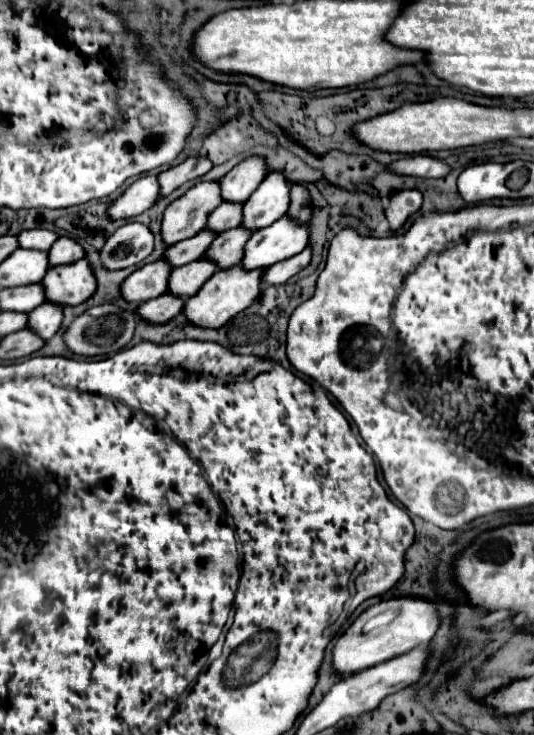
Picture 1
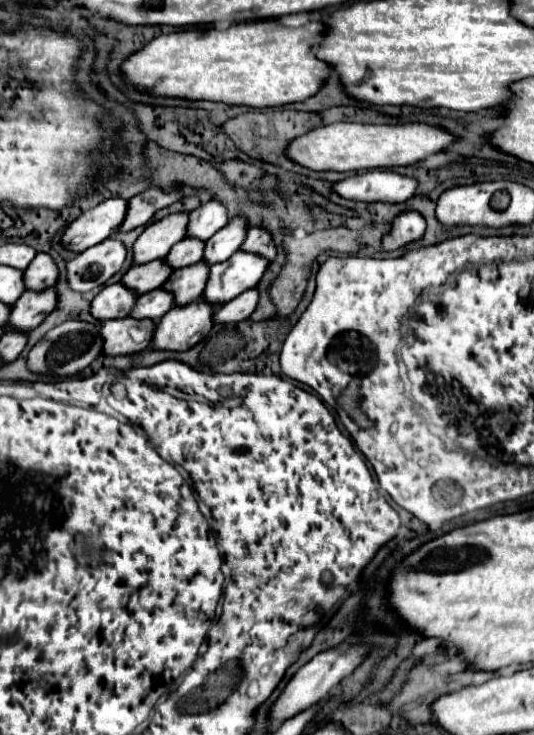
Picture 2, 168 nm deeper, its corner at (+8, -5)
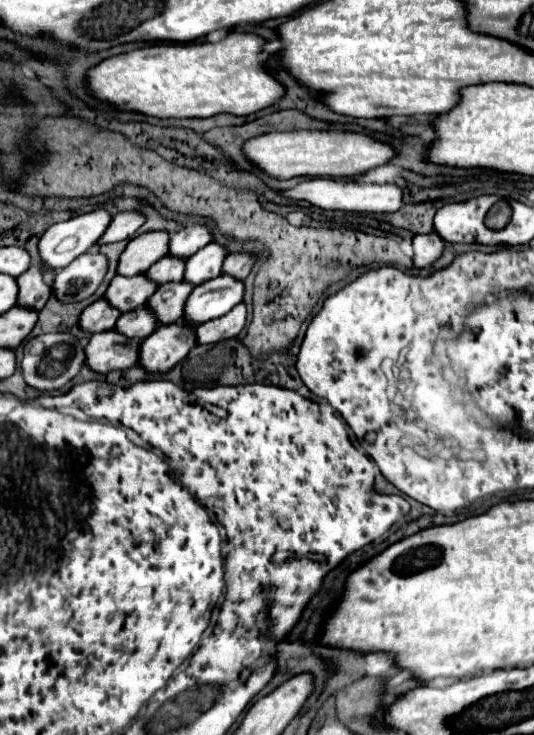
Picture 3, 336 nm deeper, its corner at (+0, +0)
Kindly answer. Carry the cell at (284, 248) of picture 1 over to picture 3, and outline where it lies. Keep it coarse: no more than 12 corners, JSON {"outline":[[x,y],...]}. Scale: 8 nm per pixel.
{"outline":[[217,276],[193,288],[183,322],[197,328],[243,298],[243,282]]}

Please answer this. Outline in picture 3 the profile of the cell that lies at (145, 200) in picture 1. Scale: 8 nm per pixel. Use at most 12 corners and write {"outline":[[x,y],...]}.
{"outline":[[95,210],[49,226],[41,270],[65,268],[97,244],[111,216]]}

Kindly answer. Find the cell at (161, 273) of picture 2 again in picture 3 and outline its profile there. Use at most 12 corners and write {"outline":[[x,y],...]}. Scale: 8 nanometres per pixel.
{"outline":[[115,276],[103,298],[119,312],[143,306],[157,286]]}

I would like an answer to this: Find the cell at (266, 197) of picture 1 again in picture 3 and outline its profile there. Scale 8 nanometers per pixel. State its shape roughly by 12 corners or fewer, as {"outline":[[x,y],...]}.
{"outline":[[207,244],[185,262],[183,282],[217,278],[225,248]]}

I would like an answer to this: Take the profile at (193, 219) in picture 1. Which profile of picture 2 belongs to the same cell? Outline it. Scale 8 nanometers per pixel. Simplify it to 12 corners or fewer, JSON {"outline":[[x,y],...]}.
{"outline":[[171,213],[133,243],[135,263],[163,259],[185,237],[189,213]]}

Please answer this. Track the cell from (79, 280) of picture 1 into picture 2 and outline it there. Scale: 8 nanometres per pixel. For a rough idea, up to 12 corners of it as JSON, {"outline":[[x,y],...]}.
{"outline":[[55,287],[25,291],[5,329],[33,331],[55,309]]}

